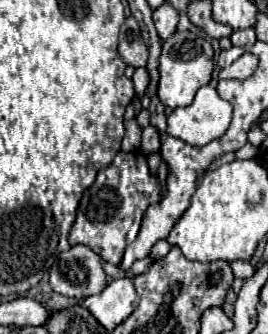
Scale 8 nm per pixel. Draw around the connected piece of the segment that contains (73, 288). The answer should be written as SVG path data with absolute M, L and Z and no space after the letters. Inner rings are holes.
M78 244L58 256L58 262L50 270L50 286L54 292L84 300L86 296L104 290L106 272L102 258L88 246Z

